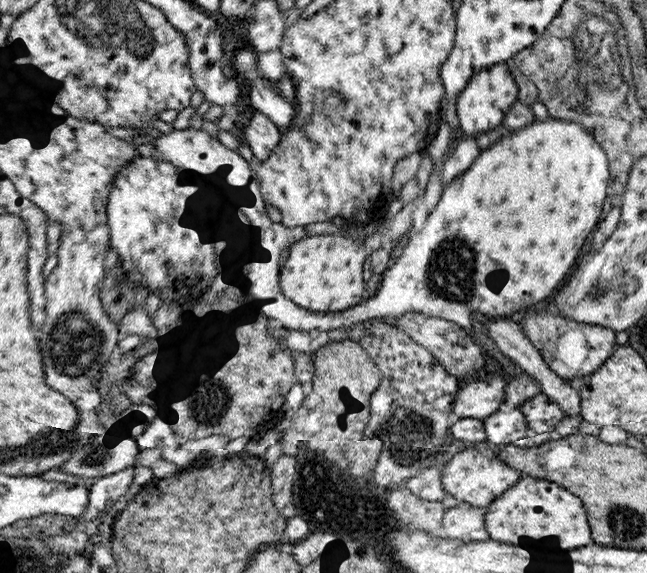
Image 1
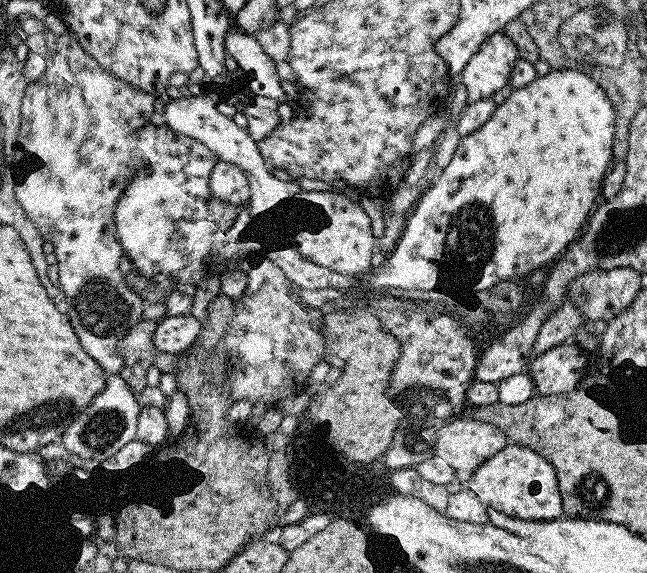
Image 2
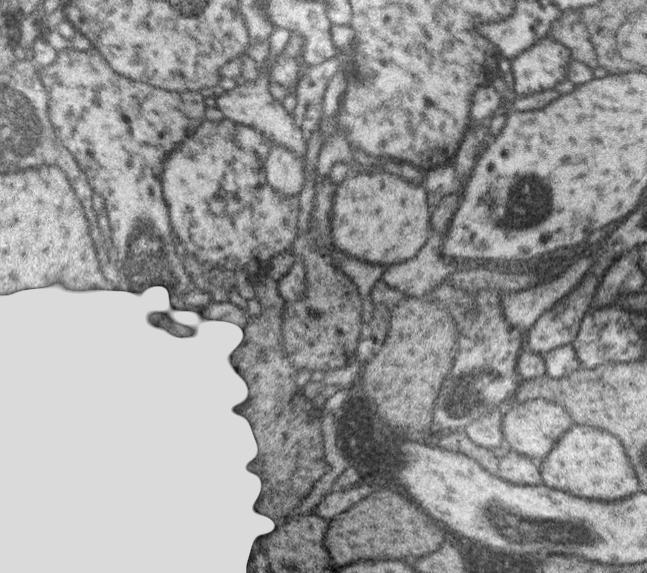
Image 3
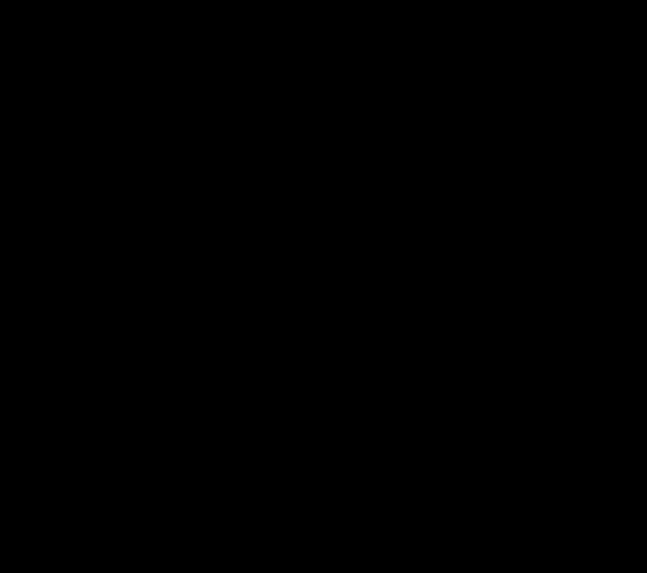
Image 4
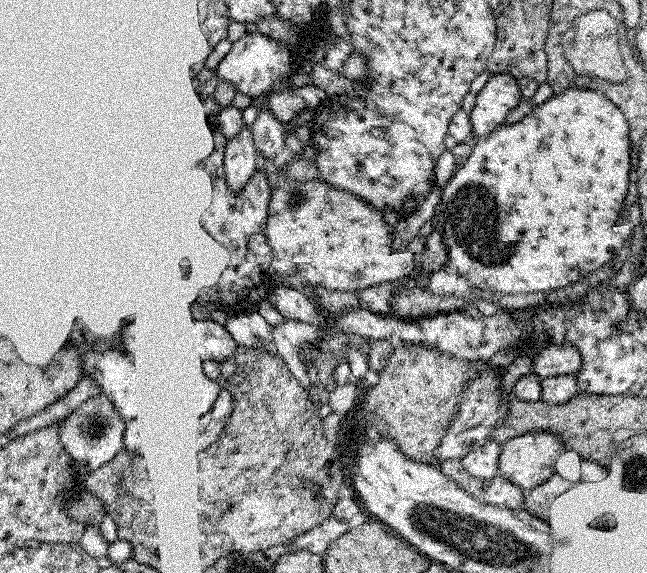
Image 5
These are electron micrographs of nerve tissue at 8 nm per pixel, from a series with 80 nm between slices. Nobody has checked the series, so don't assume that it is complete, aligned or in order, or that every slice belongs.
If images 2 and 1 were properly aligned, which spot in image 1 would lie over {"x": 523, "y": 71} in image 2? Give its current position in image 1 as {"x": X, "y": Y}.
{"x": 516, "y": 115}

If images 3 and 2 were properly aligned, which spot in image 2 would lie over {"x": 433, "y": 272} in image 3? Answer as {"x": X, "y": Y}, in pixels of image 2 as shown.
{"x": 377, "y": 297}

